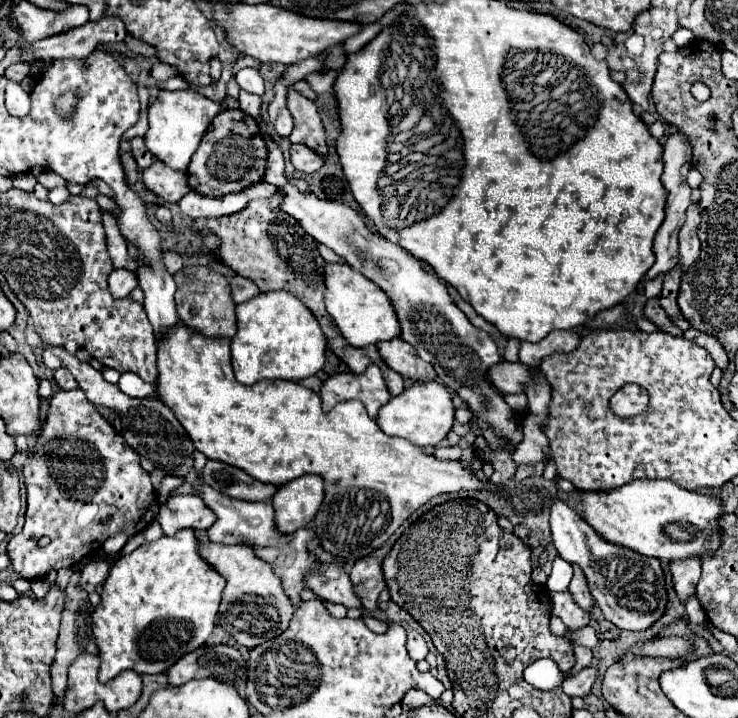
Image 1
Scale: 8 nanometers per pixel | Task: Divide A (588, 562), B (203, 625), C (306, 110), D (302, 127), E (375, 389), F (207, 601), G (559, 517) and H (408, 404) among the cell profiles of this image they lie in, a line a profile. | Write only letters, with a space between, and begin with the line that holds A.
A G
B F
C D
E
H

